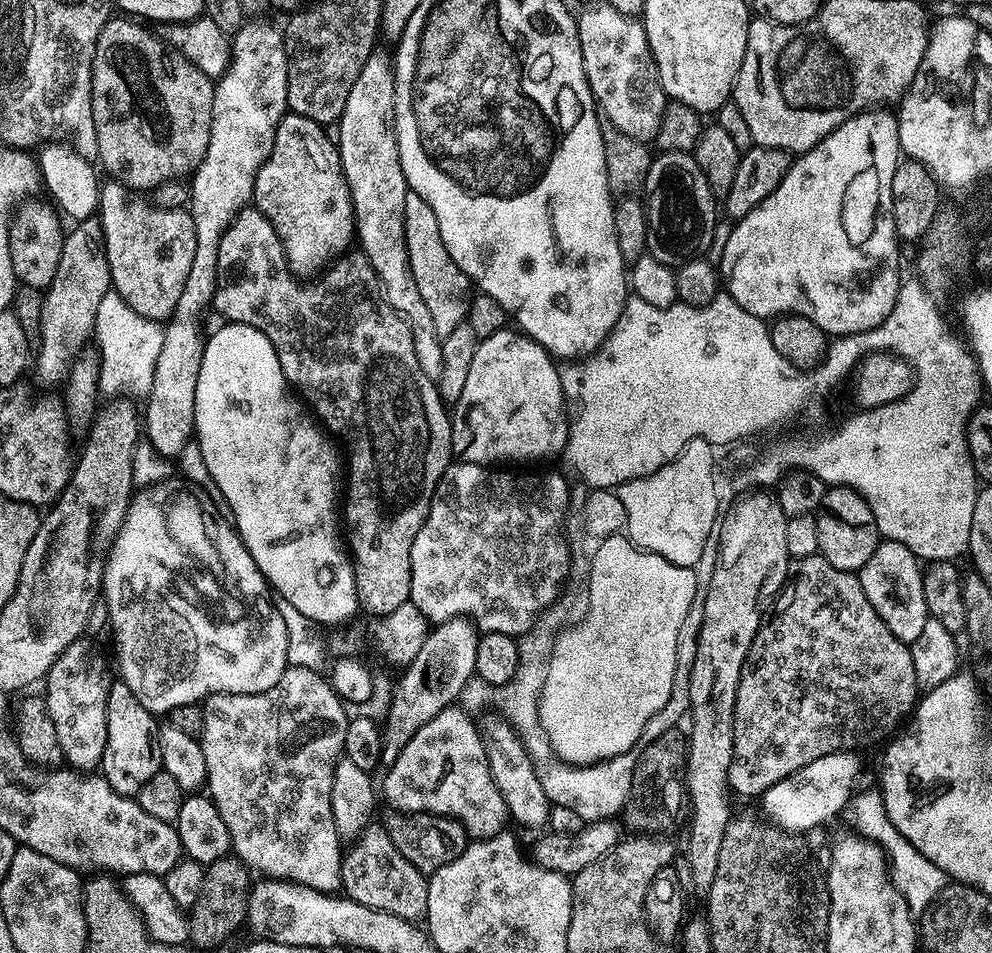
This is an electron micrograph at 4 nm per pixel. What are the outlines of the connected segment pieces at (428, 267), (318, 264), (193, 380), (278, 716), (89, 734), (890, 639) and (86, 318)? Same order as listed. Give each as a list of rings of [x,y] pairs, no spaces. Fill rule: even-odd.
[[[411,190],[406,194],[406,210],[404,211],[404,236],[408,251],[409,266],[418,293],[434,320],[434,329],[443,338],[453,333],[454,328],[467,321],[469,305],[474,297],[474,285],[468,276],[450,258],[446,250],[446,242],[442,242],[442,233],[438,231],[438,217],[430,210],[426,198],[418,198]]]
[[[286,114],[276,127],[274,146],[266,162],[258,170],[252,187],[255,208],[272,223],[274,230],[280,235],[284,252],[288,256],[288,267],[300,276],[323,269],[330,258],[343,253],[348,248],[348,242],[354,238],[352,195],[344,177],[344,167],[340,164],[340,150],[333,137],[331,140],[324,132],[327,131],[310,118]]]
[[[177,312],[167,321],[163,331],[162,354],[155,370],[155,380],[152,389],[146,397],[148,410],[142,414],[142,428],[146,433],[147,443],[152,445],[157,456],[161,458],[179,457],[184,447],[193,439],[196,431],[194,422],[194,394],[198,386],[198,370],[202,366],[204,342],[196,342],[192,336],[202,335],[202,324],[197,319],[193,324],[186,322],[186,314]],[[194,342],[194,356],[192,356]]]
[[[288,667],[282,674],[282,678],[270,690],[258,694],[219,692],[203,701],[202,707],[204,710],[204,729],[198,739],[202,746],[202,754],[206,754],[206,770],[208,771],[206,792],[215,802],[216,809],[222,814],[222,822],[226,822],[226,830],[230,830],[232,852],[239,856],[242,863],[248,865],[253,873],[264,872],[260,874],[273,880],[289,881],[318,892],[335,893],[340,888],[342,841],[334,826],[334,810],[330,802],[330,790],[334,786],[334,770],[344,751],[346,726],[350,719],[350,712],[347,712],[346,709],[348,708],[344,700],[336,695],[331,683],[321,673]]]
[[[88,639],[74,641],[46,677],[48,713],[54,718],[54,731],[58,733],[58,742],[62,742],[64,759],[76,770],[101,767],[106,750],[106,698],[114,682],[113,677],[108,677],[103,654],[96,649],[95,642]]]
[[[815,554],[793,559],[788,581],[788,595],[776,597],[776,613],[773,616],[771,613],[761,623],[746,654],[734,702],[734,722],[738,722],[738,730],[750,730],[756,734],[762,728],[762,744],[764,740],[776,742],[778,736],[780,756],[774,756],[770,764],[776,770],[772,776],[762,776],[778,778],[778,782],[782,782],[786,768],[797,772],[802,770],[802,766],[810,766],[810,762],[815,762],[817,758],[826,758],[826,754],[861,750],[867,744],[887,741],[901,727],[900,719],[904,715],[905,719],[918,703],[909,645],[901,642],[890,626],[882,622],[878,610],[870,606],[870,598],[866,598],[856,572],[838,570],[824,556]],[[790,692],[794,692],[794,704],[790,712],[792,726],[788,726],[790,742],[786,744],[786,736],[780,734],[780,714],[784,714],[784,708],[788,708],[784,694]]]
[[[99,219],[79,221],[72,233],[64,236],[64,245],[58,258],[58,270],[54,273],[54,282],[43,293],[42,314],[40,315],[40,346],[34,352],[34,370],[40,380],[56,384],[59,380],[69,379],[72,367],[80,356],[80,351],[93,339],[98,318],[98,305],[112,288],[112,275],[108,269],[108,255],[104,249],[104,232]]]

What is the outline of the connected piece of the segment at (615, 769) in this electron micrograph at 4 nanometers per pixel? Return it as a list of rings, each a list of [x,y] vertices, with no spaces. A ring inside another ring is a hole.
[[[538,725],[536,732],[544,744],[544,752],[532,761],[534,768],[542,768],[536,773],[538,782],[542,782],[542,790],[546,790],[549,802],[560,807],[570,807],[586,822],[611,820],[623,813],[628,795],[632,793],[632,775],[636,765],[640,763],[640,752],[637,749],[621,751],[613,760],[600,760],[596,764],[568,764],[562,757],[557,756],[546,730]]]

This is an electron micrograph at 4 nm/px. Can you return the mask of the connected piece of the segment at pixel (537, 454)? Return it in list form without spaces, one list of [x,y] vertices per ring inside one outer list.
[[[503,330],[489,337],[481,339],[474,351],[474,360],[470,362],[470,372],[467,375],[466,386],[455,397],[456,409],[451,409],[452,420],[452,455],[457,461],[465,464],[483,464],[485,466],[495,465],[495,460],[544,460],[547,456],[559,457],[563,453],[570,425],[570,413],[564,398],[564,387],[560,381],[561,369],[556,368],[557,361],[548,355],[548,352],[537,340],[531,340],[519,330]]]

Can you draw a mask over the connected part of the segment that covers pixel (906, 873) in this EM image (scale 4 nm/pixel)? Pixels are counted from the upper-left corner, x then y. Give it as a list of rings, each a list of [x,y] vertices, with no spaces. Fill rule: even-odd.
[[[857,791],[852,799],[848,801],[847,816],[849,822],[860,831],[857,833],[863,839],[869,840],[883,849],[887,867],[890,869],[892,884],[900,892],[902,898],[905,899],[911,911],[920,914],[931,909],[934,901],[946,887],[944,871],[938,866],[934,866],[934,862],[930,862],[930,858],[926,858],[921,854],[905,836],[898,834],[898,830],[892,825],[886,814],[884,799],[880,797],[879,791]]]

